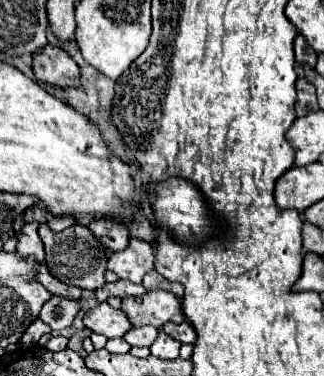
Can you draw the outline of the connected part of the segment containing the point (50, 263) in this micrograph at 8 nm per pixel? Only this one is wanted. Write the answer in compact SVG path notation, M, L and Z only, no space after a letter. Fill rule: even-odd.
M49 225L39 227L39 237L45 245L45 265L53 273L55 279L75 285L79 289L91 289L97 291L105 283L105 271L107 271L107 253L103 249L103 243L85 227L85 225L71 225L71 237L69 231L55 233L49 229ZM71 241L71 243L69 243Z

